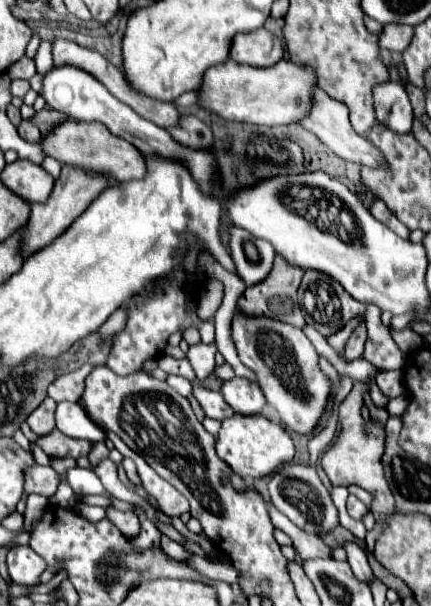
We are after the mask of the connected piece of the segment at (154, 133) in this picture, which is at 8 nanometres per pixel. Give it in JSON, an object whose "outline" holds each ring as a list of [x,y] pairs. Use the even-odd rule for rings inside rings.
{"outline":[[[61,65],[61,67],[53,67],[53,69],[45,71],[43,79],[41,79],[39,95],[45,99],[45,103],[51,109],[55,109],[59,113],[65,113],[67,117],[103,123],[113,135],[129,141],[141,153],[159,153],[159,155],[183,159],[187,163],[187,167],[191,169],[193,177],[199,181],[199,185],[203,189],[211,187],[211,175],[213,175],[211,173],[213,171],[213,165],[211,165],[213,155],[211,153],[193,151],[193,149],[183,147],[181,143],[173,141],[173,137],[165,129],[157,127],[155,123],[149,123],[147,119],[137,115],[129,105],[125,105],[119,99],[115,99],[113,95],[109,95],[109,91],[105,91],[105,87],[101,87],[101,83],[97,83],[97,79],[93,79],[93,75],[89,75],[87,71],[81,71],[79,67],[73,67],[73,65]]]}

